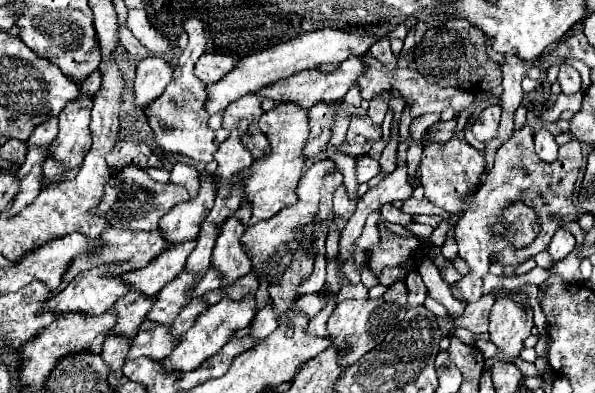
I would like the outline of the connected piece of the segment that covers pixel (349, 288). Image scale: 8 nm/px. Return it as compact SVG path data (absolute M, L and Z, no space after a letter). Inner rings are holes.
M359 284L357 285L346 285L340 289L336 298L335 304L338 304L346 299L368 299L368 290L359 290Z

